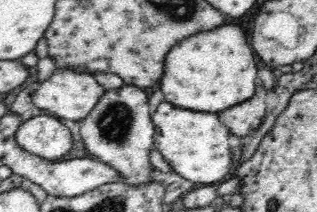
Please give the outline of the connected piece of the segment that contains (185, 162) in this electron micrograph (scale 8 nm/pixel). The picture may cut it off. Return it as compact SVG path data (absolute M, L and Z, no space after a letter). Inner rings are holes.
M161 102L152 116L154 123L154 149L170 164L176 175L198 186L220 184L232 170L232 148L230 147L230 130L220 121L214 113L193 112L186 108L174 108L168 102Z

